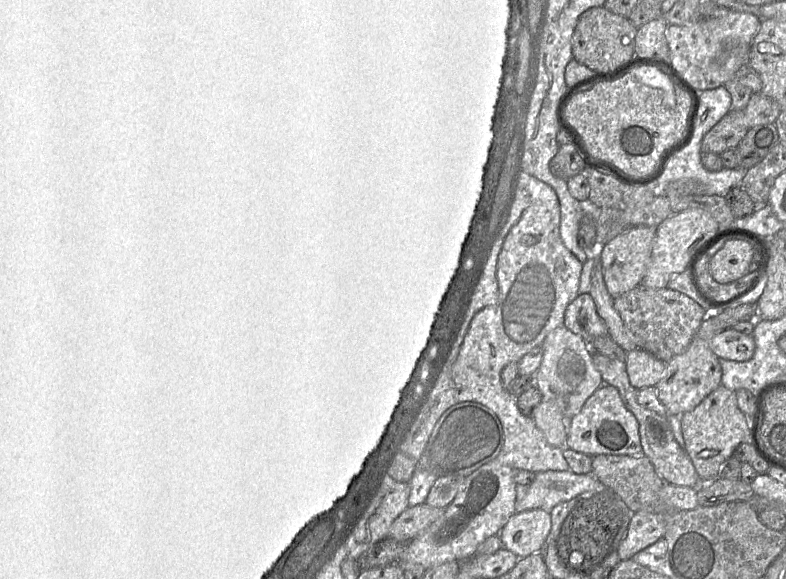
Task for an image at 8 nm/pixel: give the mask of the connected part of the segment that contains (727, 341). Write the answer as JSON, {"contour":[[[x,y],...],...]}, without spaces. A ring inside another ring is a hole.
{"contour":[[[729,328],[715,335],[709,342],[710,349],[718,358],[732,361],[747,361],[755,351],[752,335]]]}

